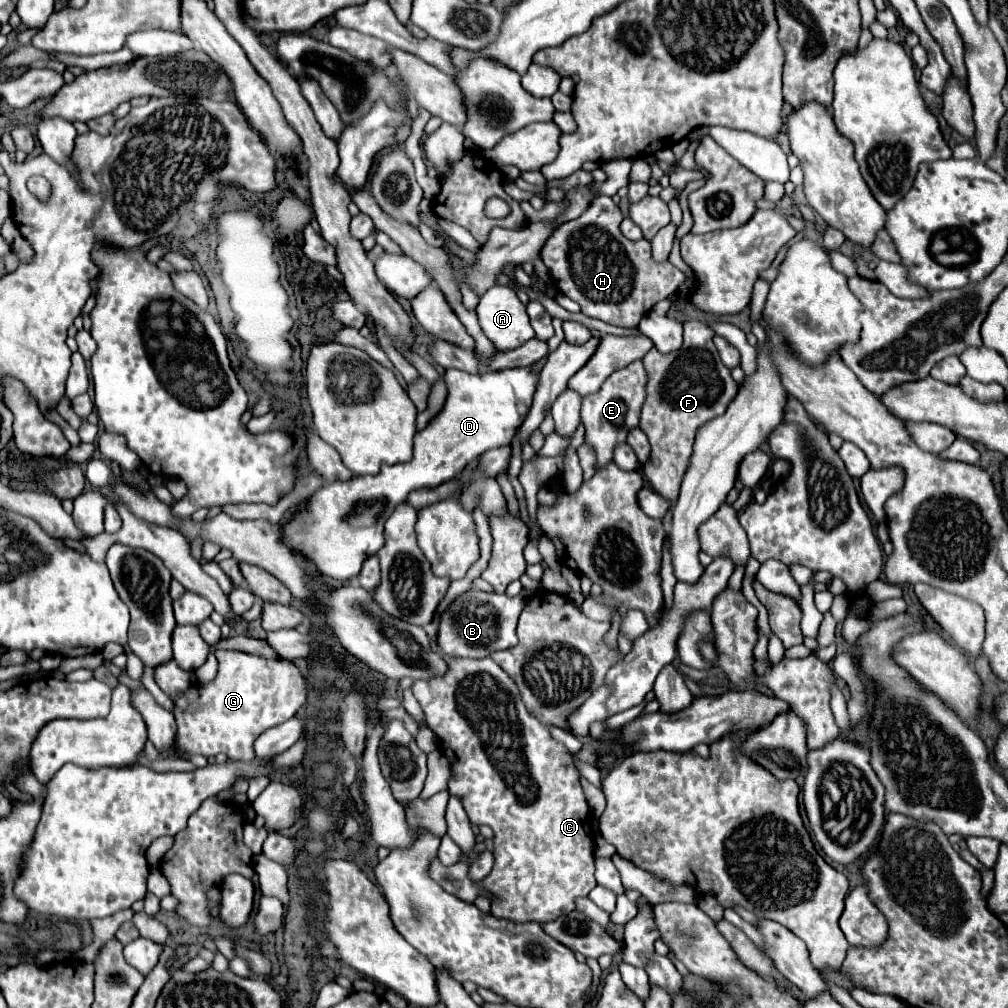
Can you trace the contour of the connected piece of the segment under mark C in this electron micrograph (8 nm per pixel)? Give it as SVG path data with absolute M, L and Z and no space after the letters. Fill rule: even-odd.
M442 654L444 662L446 662L446 672L442 676L434 676L428 678L424 682L414 682L412 684L412 692L416 696L416 700L420 702L424 714L426 714L426 722L430 726L430 730L438 736L438 744L442 748L442 752L448 756L450 760L450 752L454 752L452 760L450 760L450 768L452 768L452 778L450 778L450 794L460 796L460 800L464 802L464 808L468 812L468 818L472 824L488 824L494 830L494 866L490 870L488 876L484 876L482 880L474 880L476 886L488 890L488 894L492 896L492 914L498 918L508 918L514 922L526 922L526 920L536 920L536 922L552 922L568 912L574 910L574 900L580 896L588 896L588 892L592 890L592 884L596 884L594 878L594 830L590 824L590 810L580 786L580 774L572 764L572 756L566 752L566 748L558 742L552 740L548 726L544 726L542 722L538 722L536 718L532 718L532 714L528 714L526 706L522 704L520 692L516 688L516 682L492 660L492 658L458 658L458 656L446 656Z

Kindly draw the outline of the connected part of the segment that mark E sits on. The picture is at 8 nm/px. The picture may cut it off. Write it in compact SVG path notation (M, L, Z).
M640 360L612 372L608 380L602 384L602 388L594 394L588 394L582 398L582 422L586 426L586 442L594 446L598 454L598 466L604 466L612 460L614 446L620 442L626 442L628 430L638 426L640 406L644 404L644 366Z

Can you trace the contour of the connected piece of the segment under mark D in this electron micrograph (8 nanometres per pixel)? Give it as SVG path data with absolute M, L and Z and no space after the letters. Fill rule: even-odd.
M512 368L500 372L486 374L466 374L462 370L446 370L444 374L448 382L448 398L442 412L414 436L414 458L410 462L384 466L376 476L354 476L348 482L332 482L324 484L306 504L304 510L296 512L290 522L286 522L280 530L280 542L296 552L300 552L306 560L314 562L318 572L342 582L354 582L362 570L362 564L368 556L376 554L384 544L384 522L390 518L392 510L408 498L410 492L420 488L436 488L454 476L458 476L470 462L476 462L480 454L492 450L496 446L510 444L516 428L524 422L532 394L536 392L538 376L532 374L530 368Z

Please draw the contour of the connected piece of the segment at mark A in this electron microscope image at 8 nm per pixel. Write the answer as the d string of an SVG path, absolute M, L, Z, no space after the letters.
M492 286L480 298L476 314L482 332L498 350L510 350L534 336L526 306L518 300L510 286Z

